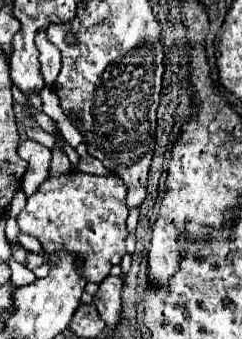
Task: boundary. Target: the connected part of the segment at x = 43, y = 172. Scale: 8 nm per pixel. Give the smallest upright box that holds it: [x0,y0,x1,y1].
[18,140,52,196]

